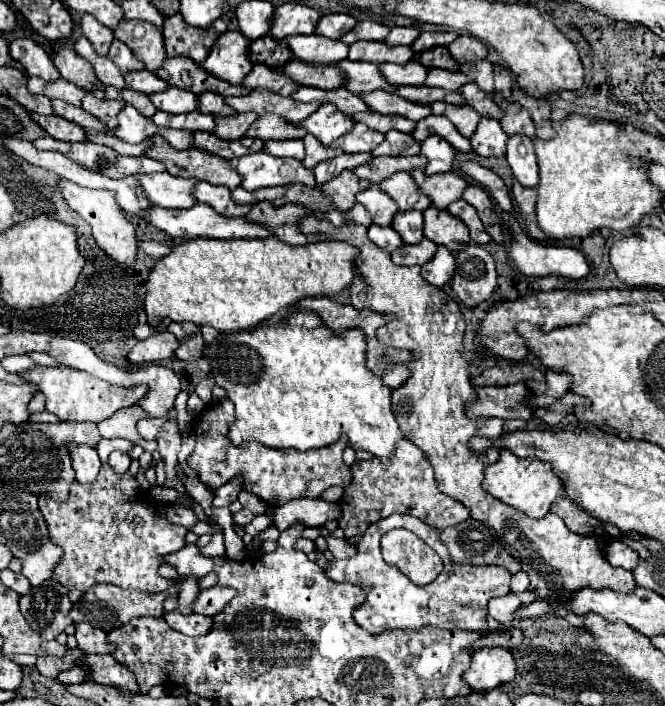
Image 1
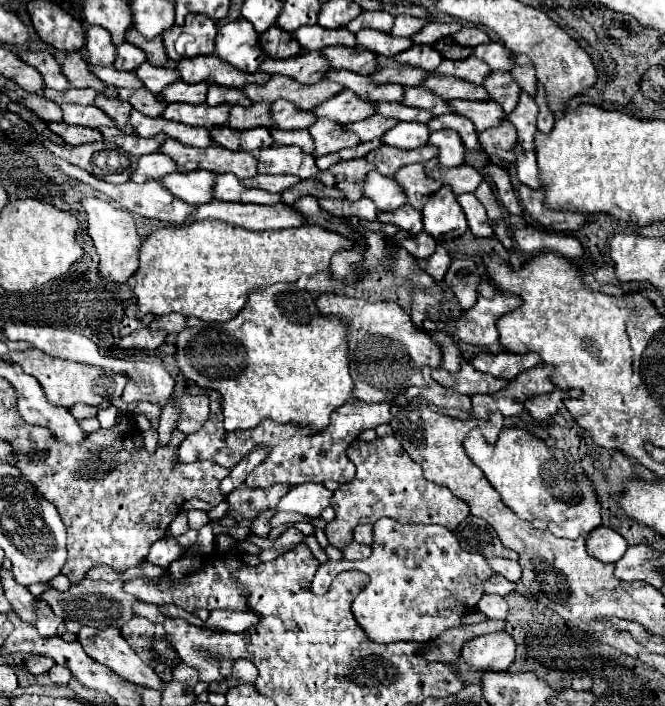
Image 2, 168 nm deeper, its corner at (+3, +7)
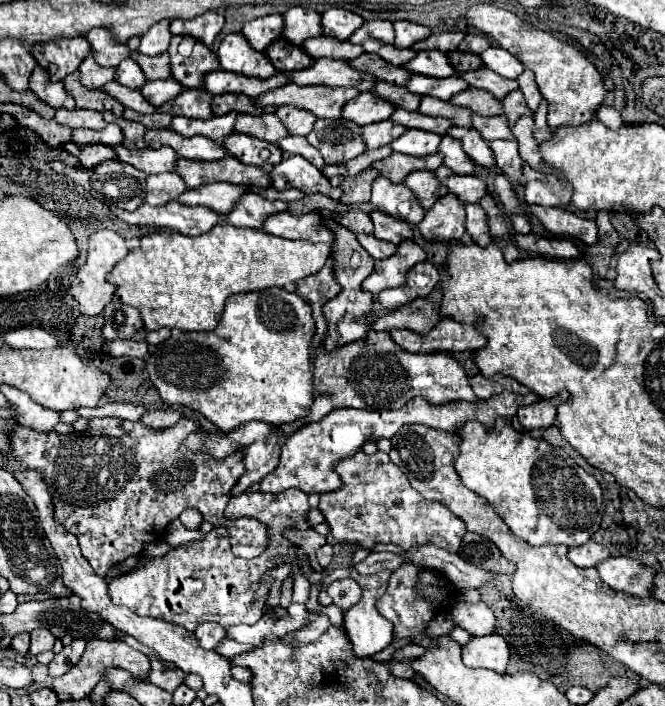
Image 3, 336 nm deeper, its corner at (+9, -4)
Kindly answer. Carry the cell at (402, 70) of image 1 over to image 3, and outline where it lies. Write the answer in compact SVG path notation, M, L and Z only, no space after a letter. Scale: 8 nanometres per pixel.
M441 50L419 52L411 62L405 64L405 68L413 74L423 74L433 78L447 78L455 74L455 68L449 64L447 54L443 54Z

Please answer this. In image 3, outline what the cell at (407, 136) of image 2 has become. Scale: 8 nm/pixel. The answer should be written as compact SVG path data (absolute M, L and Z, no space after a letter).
M407 130L401 138L391 142L391 148L409 156L429 156L437 152L437 144L441 142L439 134L425 130Z

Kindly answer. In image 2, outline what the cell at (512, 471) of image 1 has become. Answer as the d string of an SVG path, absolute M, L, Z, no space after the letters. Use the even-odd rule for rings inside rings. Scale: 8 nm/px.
M505 427L499 433L495 445L487 445L481 431L473 429L471 435L463 441L469 459L481 467L487 481L497 489L503 503L513 509L521 519L531 521L535 527L545 529L549 523L555 523L555 535L575 539L583 533L593 531L601 525L601 505L591 483L583 479L579 483L574 470L575 460L557 447L551 447L533 437L529 431L519 427ZM551 459L549 479L545 477L545 465ZM583 485L583 487L580 487ZM583 495L583 497L582 497Z

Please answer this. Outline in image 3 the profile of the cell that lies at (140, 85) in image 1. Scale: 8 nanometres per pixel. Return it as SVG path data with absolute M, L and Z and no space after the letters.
M169 78L169 80L147 82L147 84L141 88L141 94L143 94L155 108L159 108L161 104L165 104L165 102L173 100L175 96L179 96L181 90L183 90L183 86L181 86L177 80Z

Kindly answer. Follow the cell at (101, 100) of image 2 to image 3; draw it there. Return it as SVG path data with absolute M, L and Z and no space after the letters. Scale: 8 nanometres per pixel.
M105 112L103 118L105 118L107 122L119 124L124 134L123 146L125 146L125 148L129 148L129 150L141 150L141 148L147 146L144 140L147 128L142 124L125 120L125 118L117 118L113 112Z

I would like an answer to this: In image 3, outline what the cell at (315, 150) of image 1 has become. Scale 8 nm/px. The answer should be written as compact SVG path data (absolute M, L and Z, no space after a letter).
M319 118L315 122L313 132L307 136L307 140L311 146L315 146L321 152L321 156L327 164L345 164L367 150L365 140L361 140L361 126L353 124L351 120L337 122L337 120L329 120L329 118Z

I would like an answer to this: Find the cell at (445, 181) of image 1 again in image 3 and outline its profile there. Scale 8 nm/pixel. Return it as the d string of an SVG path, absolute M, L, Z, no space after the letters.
M453 174L445 180L449 192L453 192L461 202L479 202L487 194L487 184L477 176L459 176Z

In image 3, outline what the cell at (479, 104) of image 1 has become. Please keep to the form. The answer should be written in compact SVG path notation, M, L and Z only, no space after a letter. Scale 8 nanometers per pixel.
M513 90L511 94L507 94L503 98L503 108L505 108L505 116L509 120L509 124L513 126L521 116L533 116L533 112L527 108L523 92L521 90Z

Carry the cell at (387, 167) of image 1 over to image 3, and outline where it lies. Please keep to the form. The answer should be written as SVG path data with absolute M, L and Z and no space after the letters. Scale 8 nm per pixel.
M393 152L389 158L375 162L373 168L377 168L381 176L389 178L393 184L401 184L407 178L407 174L411 174L413 170L437 170L441 164L443 160L439 152L423 156L423 158L413 158L407 154Z

